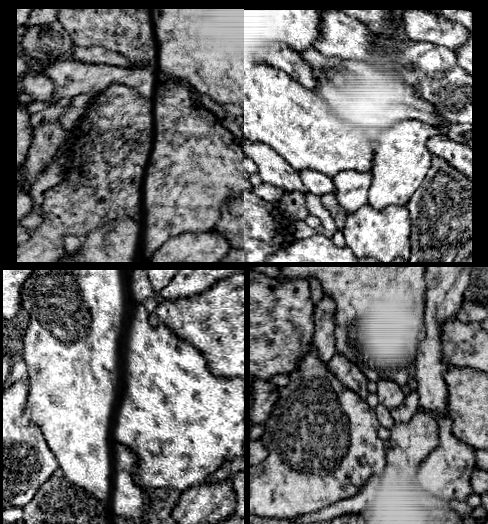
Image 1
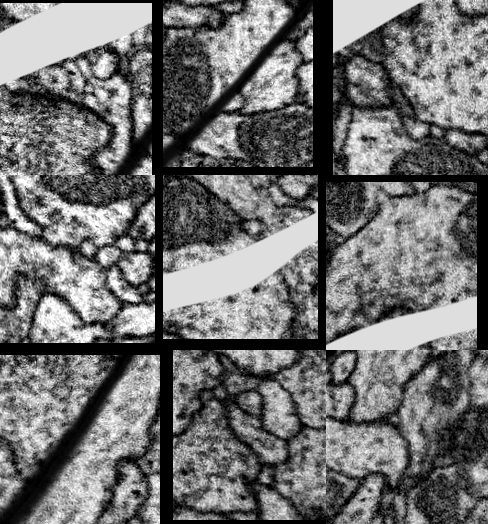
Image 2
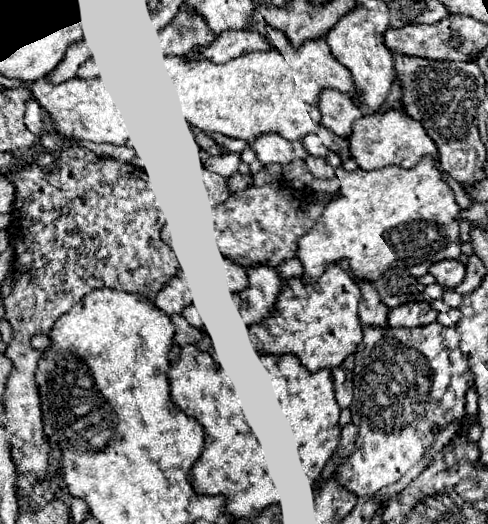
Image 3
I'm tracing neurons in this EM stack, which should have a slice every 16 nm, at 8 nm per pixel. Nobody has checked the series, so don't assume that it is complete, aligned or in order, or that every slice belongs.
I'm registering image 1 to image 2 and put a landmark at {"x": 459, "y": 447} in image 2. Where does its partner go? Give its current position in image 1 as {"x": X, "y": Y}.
{"x": 403, "y": 76}

